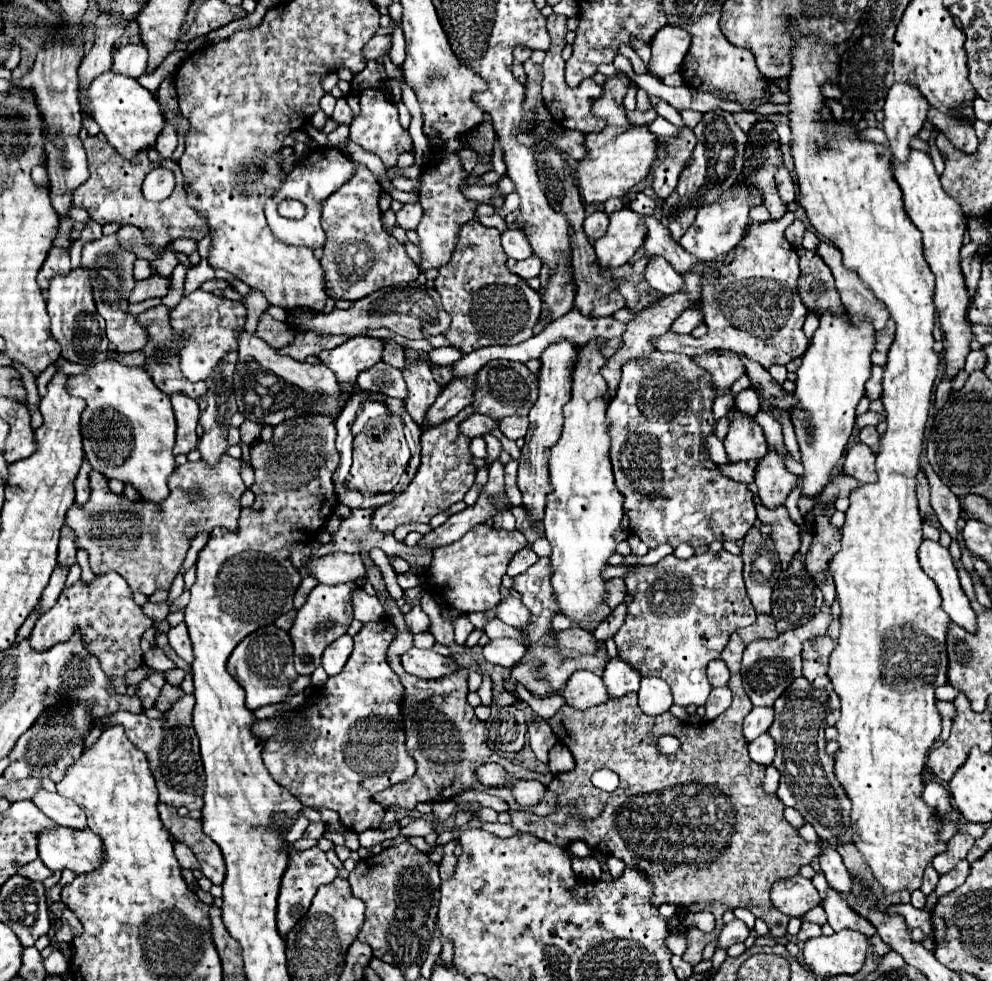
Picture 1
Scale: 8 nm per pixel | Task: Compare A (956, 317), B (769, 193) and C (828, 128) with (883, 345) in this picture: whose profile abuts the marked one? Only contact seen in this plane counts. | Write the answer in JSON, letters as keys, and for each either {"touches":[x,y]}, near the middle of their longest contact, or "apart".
{"A":"apart","B":"apart","C":{"touches":[892,341]}}

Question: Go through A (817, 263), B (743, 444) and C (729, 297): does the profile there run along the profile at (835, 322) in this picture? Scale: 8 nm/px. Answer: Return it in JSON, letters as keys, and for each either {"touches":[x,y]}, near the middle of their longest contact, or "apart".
{"A":{"touches":[831,312]},"B":"apart","C":{"touches":[806,349]}}

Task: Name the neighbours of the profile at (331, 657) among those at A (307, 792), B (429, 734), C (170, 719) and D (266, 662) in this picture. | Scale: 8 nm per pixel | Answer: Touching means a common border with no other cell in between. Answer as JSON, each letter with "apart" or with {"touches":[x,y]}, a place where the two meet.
{"A":{"touches":[347,659]},"B":"apart","C":"apart","D":"apart"}

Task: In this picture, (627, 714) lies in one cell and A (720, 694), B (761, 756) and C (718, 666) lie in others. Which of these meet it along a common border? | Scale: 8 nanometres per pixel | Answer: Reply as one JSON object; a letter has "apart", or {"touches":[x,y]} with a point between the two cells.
{"A":{"touches":[726,709]},"B":{"touches":[751,758]},"C":{"touches":[727,669]}}

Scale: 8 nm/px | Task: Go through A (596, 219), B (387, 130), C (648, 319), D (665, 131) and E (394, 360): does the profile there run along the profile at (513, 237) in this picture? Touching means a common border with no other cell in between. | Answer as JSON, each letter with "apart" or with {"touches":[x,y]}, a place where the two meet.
{"A":"apart","B":"apart","C":"apart","D":"apart","E":"apart"}

